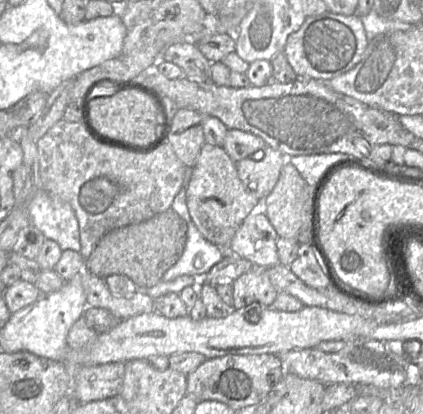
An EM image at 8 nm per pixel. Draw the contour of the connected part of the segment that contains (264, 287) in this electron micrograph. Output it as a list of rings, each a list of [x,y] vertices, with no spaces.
[[[255,267],[233,281],[233,308],[242,309],[253,303],[270,307],[278,290],[273,286],[263,269]]]

